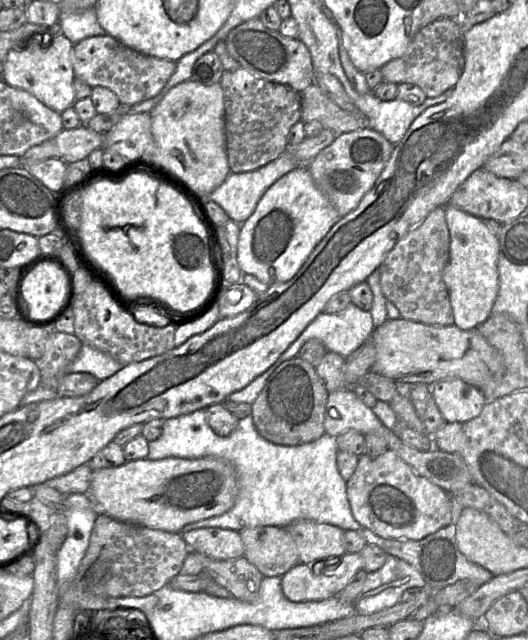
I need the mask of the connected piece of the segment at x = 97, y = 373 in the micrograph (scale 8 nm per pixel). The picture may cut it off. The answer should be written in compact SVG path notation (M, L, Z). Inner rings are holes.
M83 344L78 356L68 366L68 374L87 372L102 381L113 376L123 366L109 354L88 344Z

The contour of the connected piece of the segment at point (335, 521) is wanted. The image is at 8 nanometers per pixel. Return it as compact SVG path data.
M198 409L189 414L184 414L177 417L166 419L163 425L163 431L161 435L157 439L150 441L148 445L149 445L149 452L146 458L148 458L149 460L161 460L161 459L165 459L169 457L176 457L176 458L183 458L183 459L197 459L197 458L202 458L206 456L217 456L230 461L234 465L238 474L239 492L238 492L238 496L237 496L235 504L229 511L219 516L215 516L215 517L207 518L198 522L187 524L183 527L181 532L176 532L176 533L182 534L182 532L189 532L191 530L200 529L200 528L208 528L208 527L230 529L234 531L242 531L244 529L262 527L262 526L286 527L290 523L298 521L298 520L310 520L310 521L315 521L319 523L331 524L343 530L359 530L363 528L363 526L355 519L355 517L352 514L351 506L347 497L347 482L342 478L337 466L338 448L336 443L336 437L330 436L327 433L322 435L317 440L314 440L309 443L301 444L301 445L296 445L296 446L277 445L264 439L258 433L258 431L256 430L254 426L252 415L248 415L242 419L239 419L237 428L233 431L233 433L231 433L229 436L222 437L215 434L215 432L209 426L207 418L206 418L205 409Z

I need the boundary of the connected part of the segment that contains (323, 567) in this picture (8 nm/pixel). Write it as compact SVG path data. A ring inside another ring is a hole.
M346 552L340 557L331 557L314 563L298 563L281 577L282 592L292 602L337 597L351 578L362 569L364 569L364 562L360 553Z

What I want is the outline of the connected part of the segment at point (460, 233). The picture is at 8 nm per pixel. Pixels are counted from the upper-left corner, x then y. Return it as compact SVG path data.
M450 204L445 205L445 213L450 234L450 257L442 277L449 291L453 324L462 330L470 330L478 327L492 314L500 282L500 244L482 219Z

